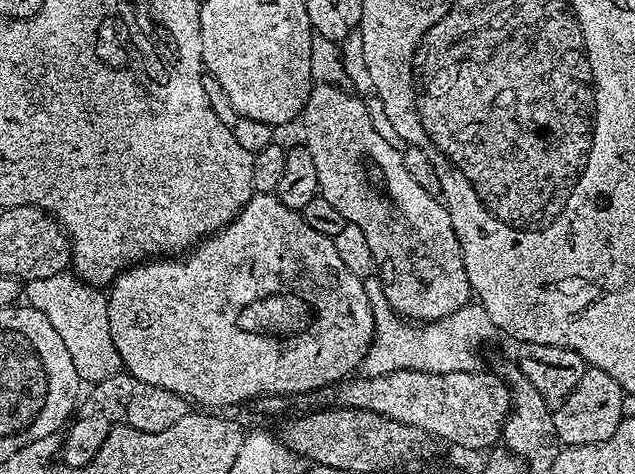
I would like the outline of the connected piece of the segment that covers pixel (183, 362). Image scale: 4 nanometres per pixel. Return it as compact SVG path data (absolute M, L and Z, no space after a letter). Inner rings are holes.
M259 194L253 195L252 199L248 201L248 205L241 210L233 220L228 223L225 228L221 228L212 236L209 236L207 240L201 240L195 248L191 249L183 258L157 258L149 260L143 264L135 265L131 268L121 272L110 285L110 291L107 293L108 304L108 316L109 316L109 328L110 336L113 339L114 346L118 350L118 354L121 356L121 362L126 369L129 376L138 378L142 382L150 382L150 386L160 386L162 390L170 390L175 396L181 396L184 400L191 402L193 405L205 404L205 409L208 410L224 410L220 408L228 408L231 404L242 404L245 402L251 402L258 396L298 396L302 392L316 392L324 388L327 384L335 385L337 382L343 381L345 378L351 377L352 372L361 367L364 362L364 356L372 347L372 338L376 334L376 318L374 315L374 304L368 301L368 292L364 289L365 281L361 277L350 274L350 270L346 270L346 266L342 263L342 258L338 258L338 250L336 249L336 242L333 237L326 234L318 234L318 230L313 230L311 226L304 221L303 215L299 212L292 212L286 206L282 206L282 202L276 199L275 195L261 196Z

